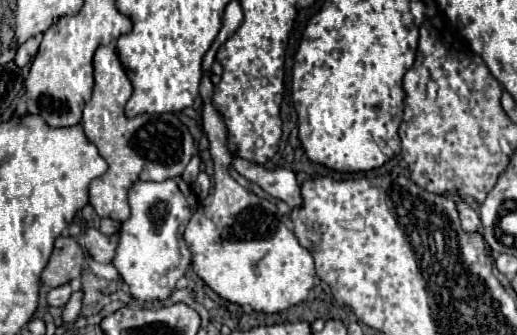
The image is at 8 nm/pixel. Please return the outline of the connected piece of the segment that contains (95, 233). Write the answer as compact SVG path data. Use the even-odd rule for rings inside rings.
M87 228L77 240L101 264L109 264L115 256L115 238L101 234L97 228Z

